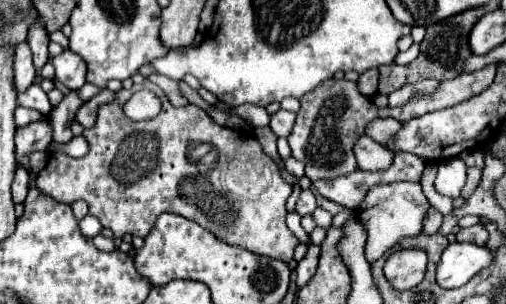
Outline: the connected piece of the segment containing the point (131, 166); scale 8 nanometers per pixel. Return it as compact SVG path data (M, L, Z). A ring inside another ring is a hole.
M144 79L142 85L118 91L112 103L100 105L94 127L86 129L82 135L88 141L90 151L80 159L64 153L52 153L34 183L46 195L66 205L84 199L90 205L90 215L98 217L100 223L114 233L114 237L122 239L126 233L132 237L146 237L158 215L176 213L212 231L212 235L228 245L238 245L256 255L280 259L284 263L292 261L294 249L300 243L300 239L286 227L284 205L292 193L292 185L282 179L276 163L262 151L252 133L222 127L196 105L174 107L164 93L160 93L158 85ZM140 89L154 91L154 95L162 101L162 111L154 119L132 121L122 111L122 105Z

